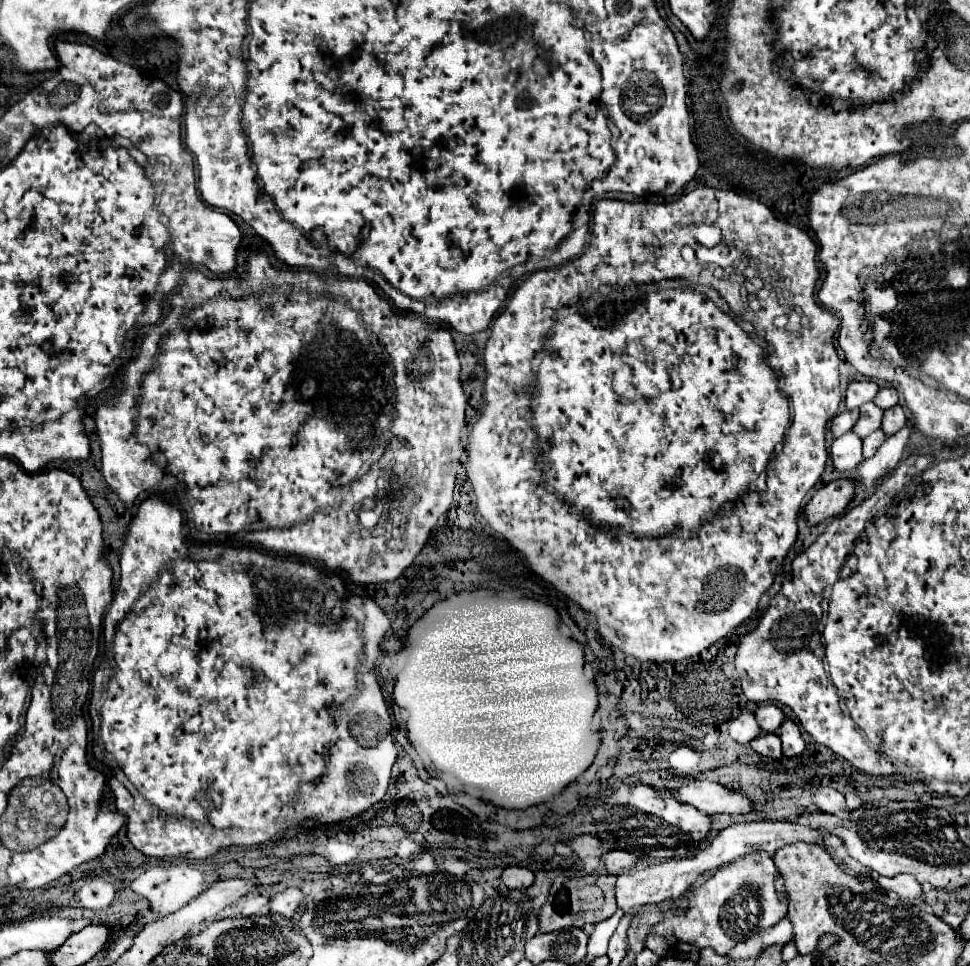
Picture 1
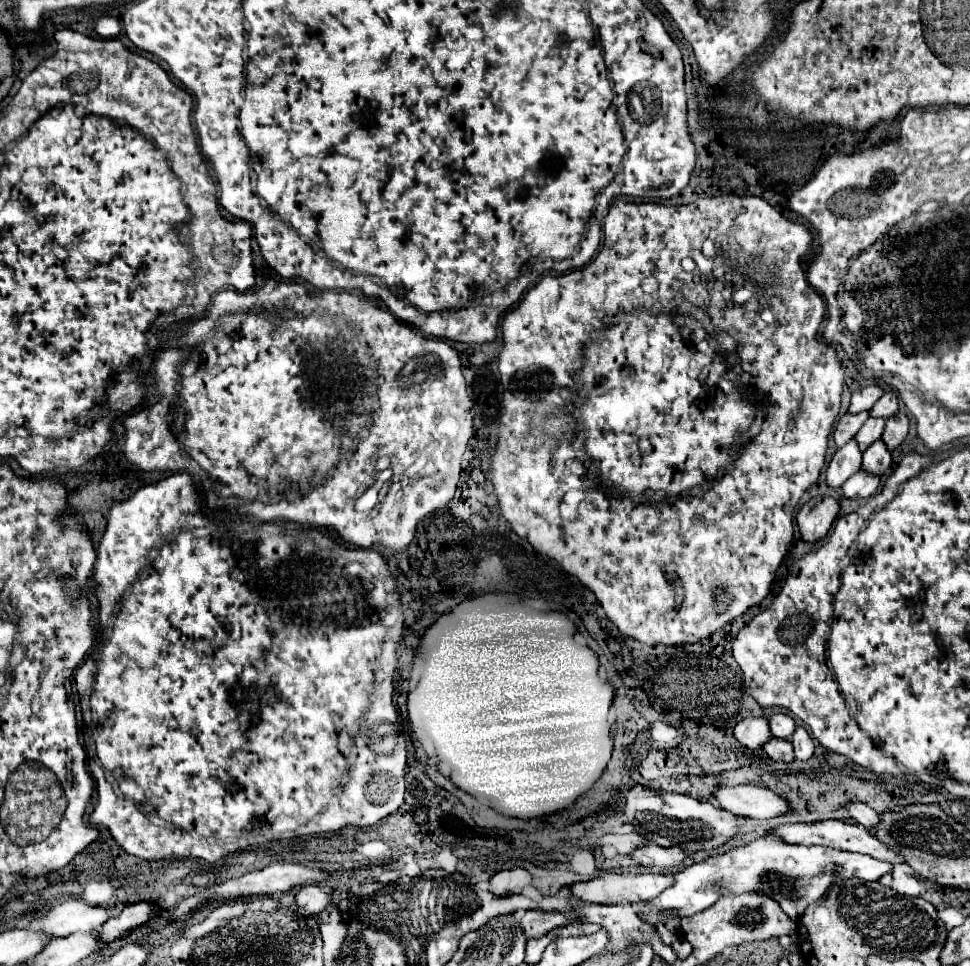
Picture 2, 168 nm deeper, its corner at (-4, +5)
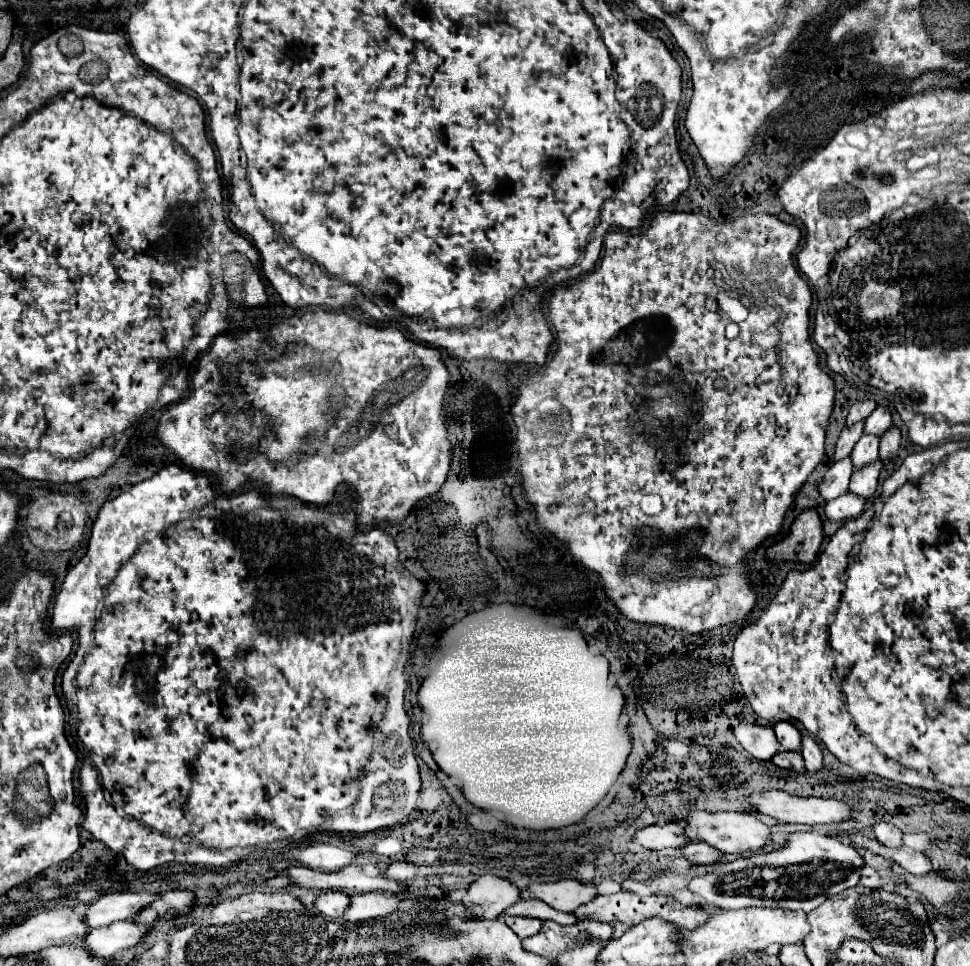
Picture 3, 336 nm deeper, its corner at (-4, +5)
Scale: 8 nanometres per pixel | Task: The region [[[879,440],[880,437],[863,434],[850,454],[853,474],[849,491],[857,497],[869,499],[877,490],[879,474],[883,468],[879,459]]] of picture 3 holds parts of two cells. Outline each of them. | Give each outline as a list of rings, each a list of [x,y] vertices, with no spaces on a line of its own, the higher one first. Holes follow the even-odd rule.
[[[863,434],[860,440],[854,445],[850,457],[853,471],[863,469],[868,465],[875,465],[879,459],[880,437]]]
[[[878,459],[875,465],[868,465],[863,469],[853,471],[849,482],[850,493],[856,494],[857,497],[864,499],[874,496],[882,468],[883,463]]]

